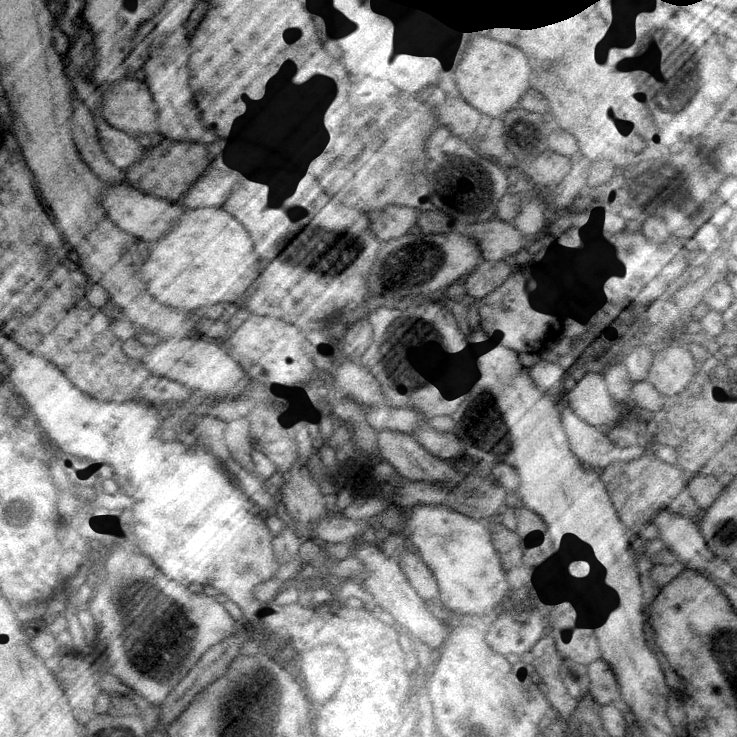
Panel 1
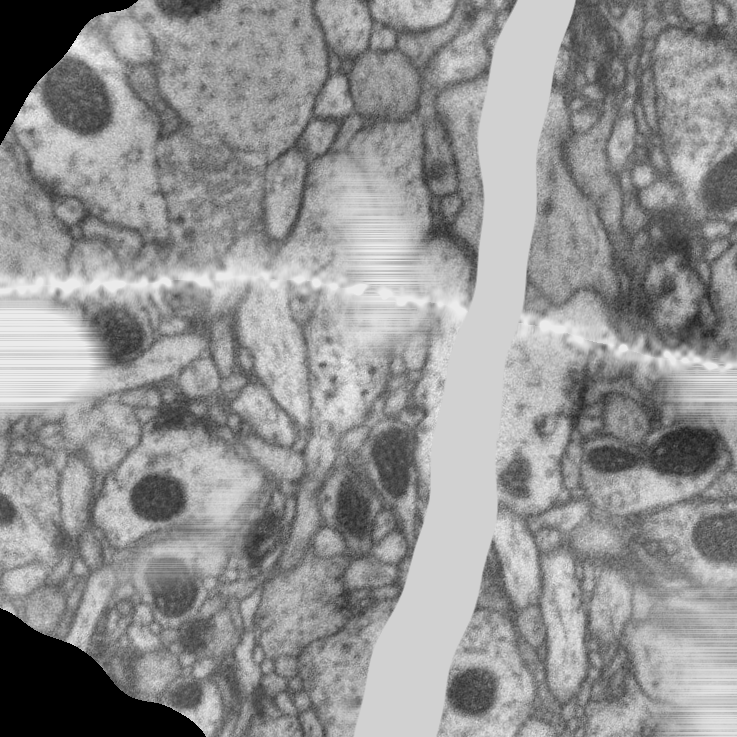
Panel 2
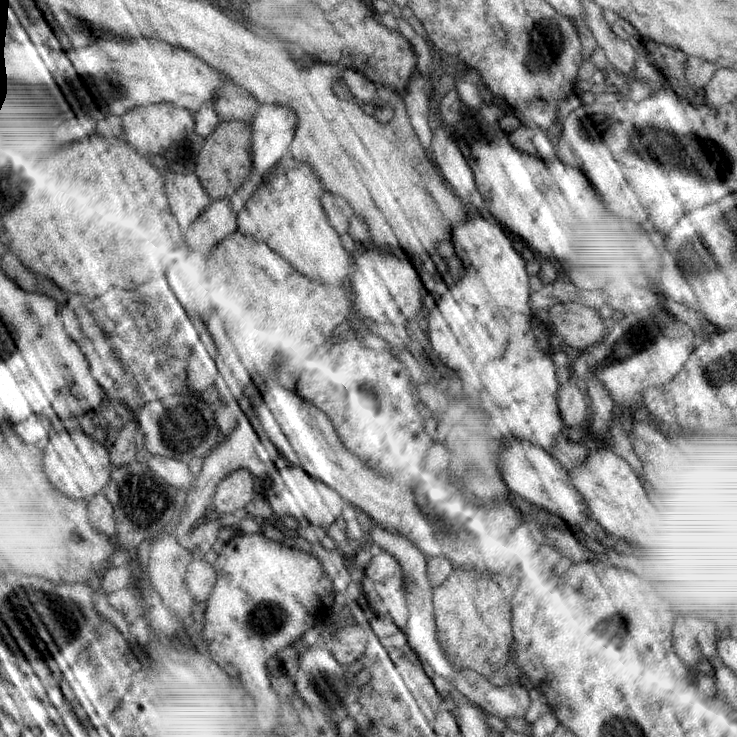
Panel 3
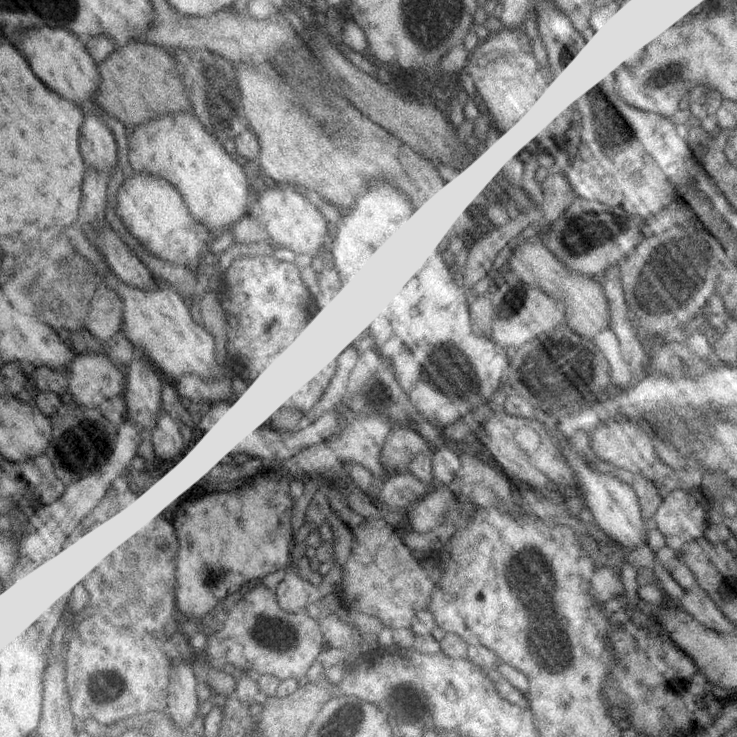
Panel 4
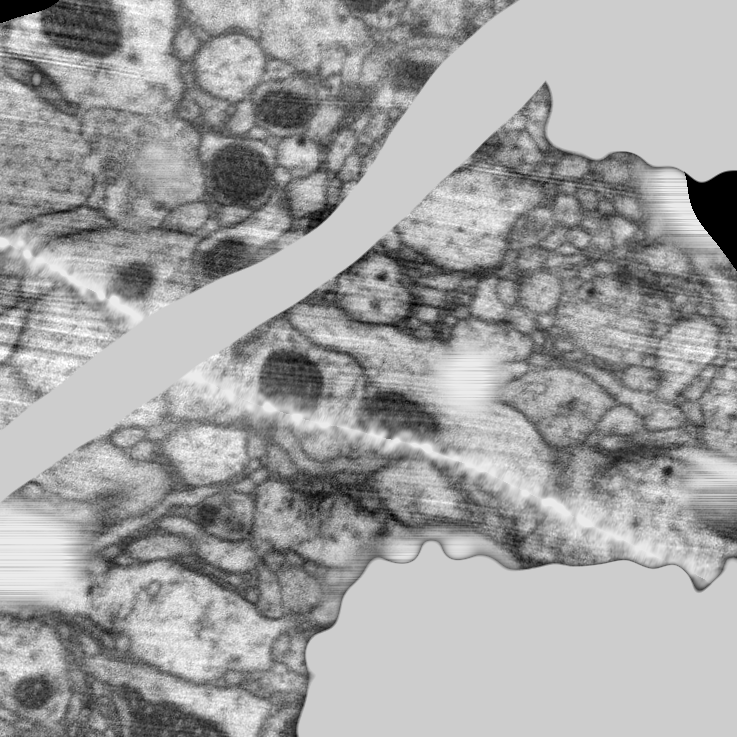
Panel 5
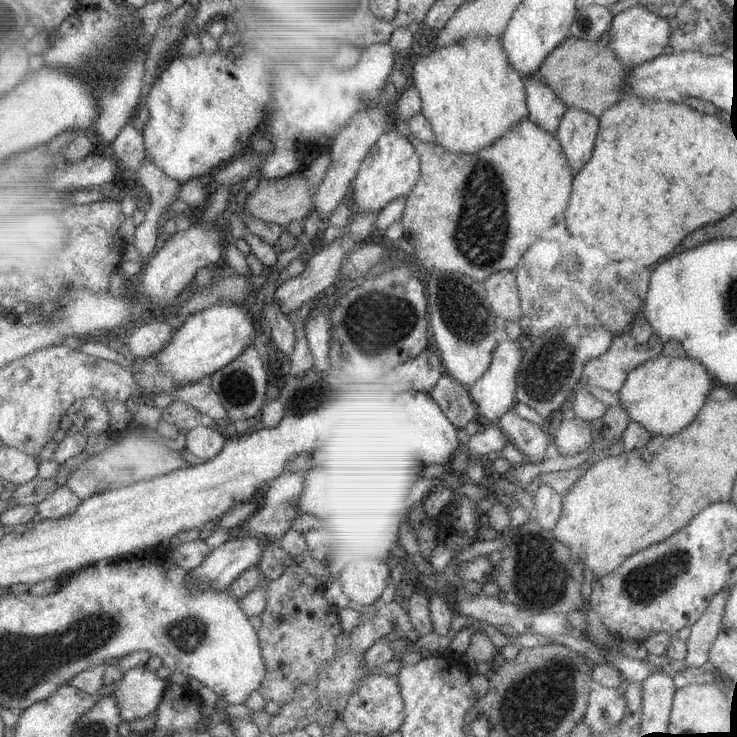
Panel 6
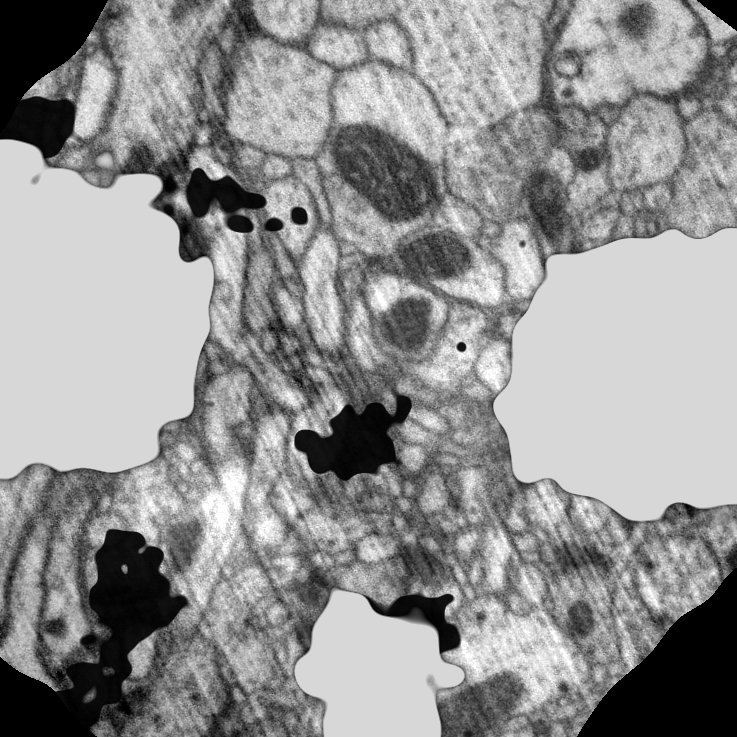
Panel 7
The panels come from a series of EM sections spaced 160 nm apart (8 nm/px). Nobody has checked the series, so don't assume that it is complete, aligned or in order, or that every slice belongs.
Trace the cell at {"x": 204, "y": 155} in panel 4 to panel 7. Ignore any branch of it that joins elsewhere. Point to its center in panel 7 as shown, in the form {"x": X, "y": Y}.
{"x": 279, "y": 98}

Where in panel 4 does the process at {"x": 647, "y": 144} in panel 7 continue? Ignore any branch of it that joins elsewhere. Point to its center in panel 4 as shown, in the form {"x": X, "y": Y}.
{"x": 17, "y": 431}

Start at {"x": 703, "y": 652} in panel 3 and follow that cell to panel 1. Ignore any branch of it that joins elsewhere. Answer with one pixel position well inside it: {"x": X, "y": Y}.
{"x": 604, "y": 687}

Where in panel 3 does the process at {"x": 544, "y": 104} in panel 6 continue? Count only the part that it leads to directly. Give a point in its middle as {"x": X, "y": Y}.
{"x": 219, "y": 221}

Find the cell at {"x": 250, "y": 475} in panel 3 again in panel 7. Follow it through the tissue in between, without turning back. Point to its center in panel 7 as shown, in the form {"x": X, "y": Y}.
{"x": 516, "y": 250}

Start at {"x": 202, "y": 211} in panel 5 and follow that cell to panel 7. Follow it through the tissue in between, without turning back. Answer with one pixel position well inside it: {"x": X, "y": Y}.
{"x": 453, "y": 215}

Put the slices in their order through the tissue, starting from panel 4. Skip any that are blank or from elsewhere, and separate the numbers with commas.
4, 2, 3, 5, 1, 6, 7

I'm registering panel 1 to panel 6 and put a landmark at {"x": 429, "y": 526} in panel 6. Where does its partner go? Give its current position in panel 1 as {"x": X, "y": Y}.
{"x": 615, "y": 304}

